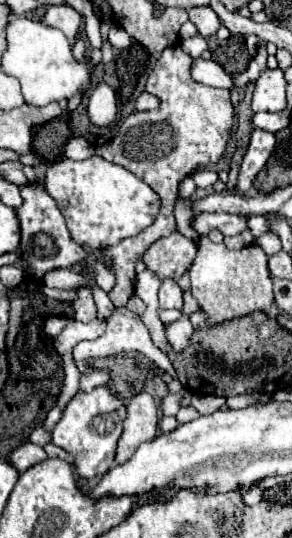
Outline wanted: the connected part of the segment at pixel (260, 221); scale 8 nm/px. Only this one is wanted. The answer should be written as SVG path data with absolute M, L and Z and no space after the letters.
M252 215L252 217L248 219L248 225L250 225L250 231L252 231L256 237L260 237L260 235L272 231L266 215Z

